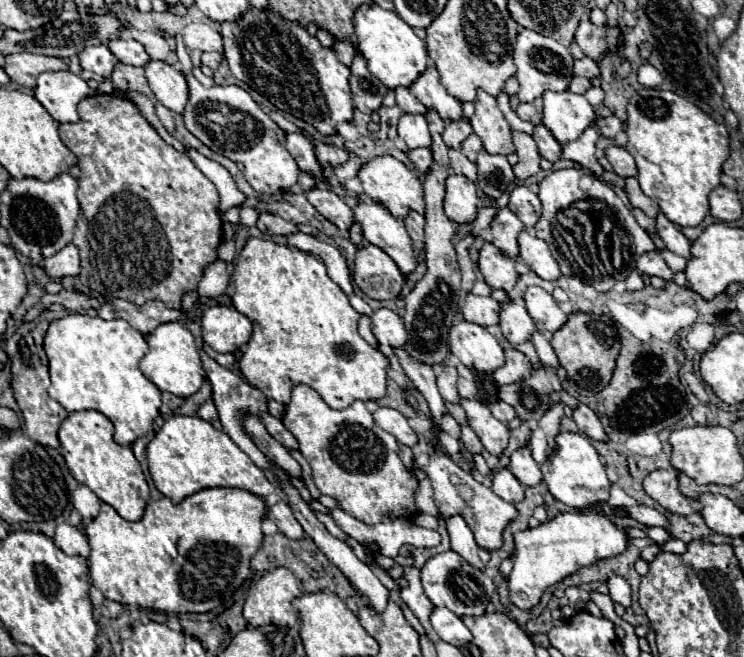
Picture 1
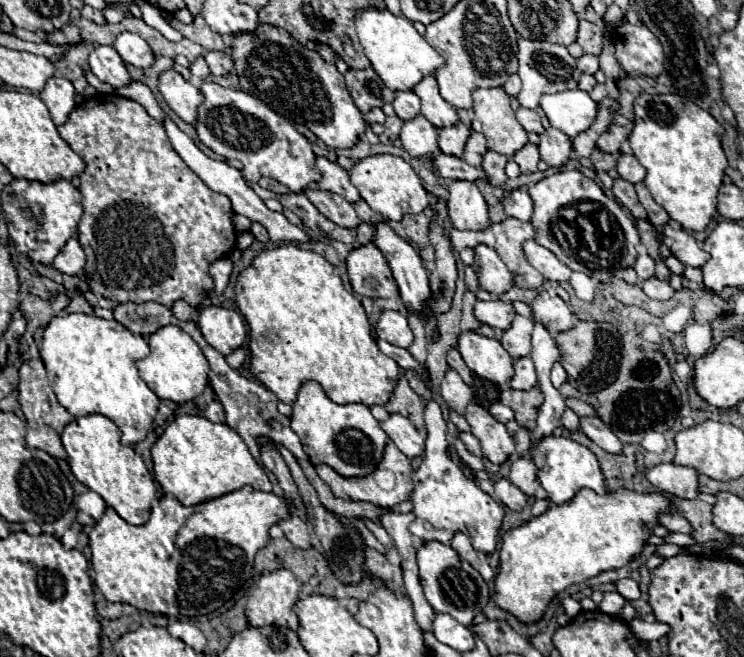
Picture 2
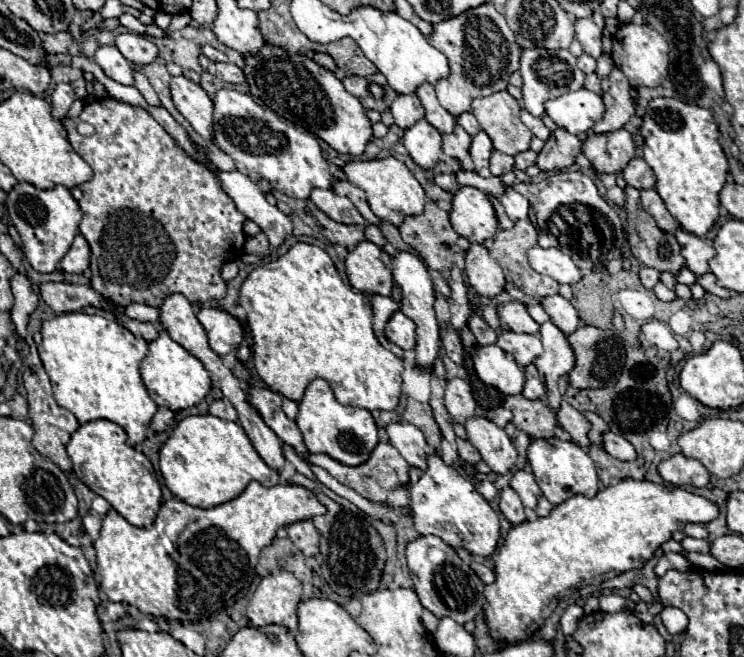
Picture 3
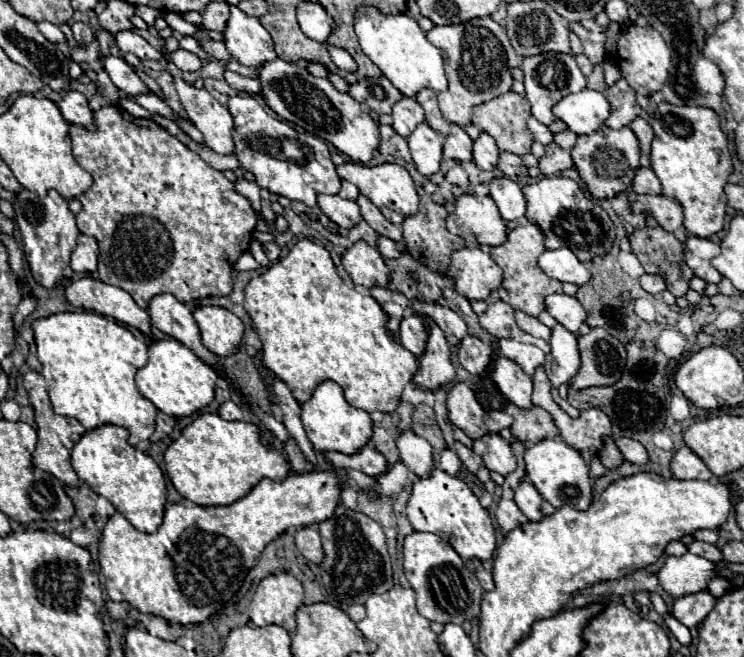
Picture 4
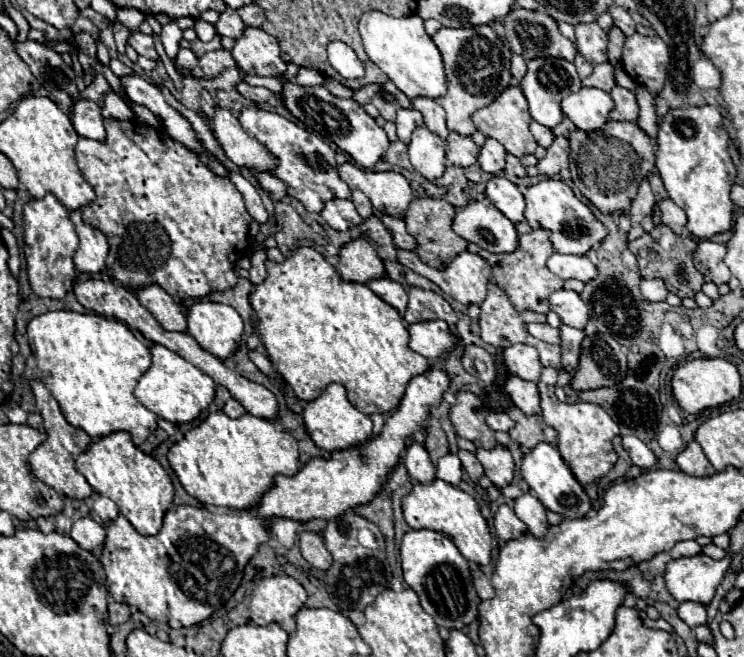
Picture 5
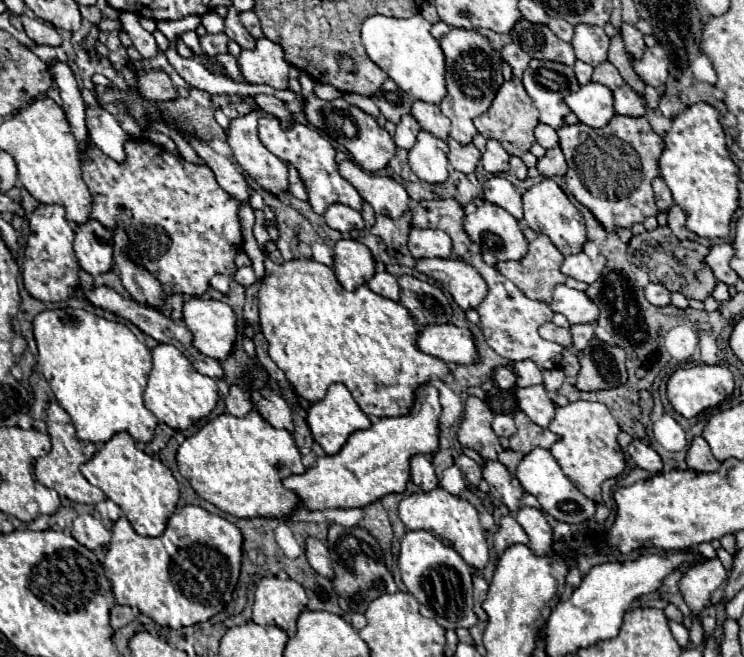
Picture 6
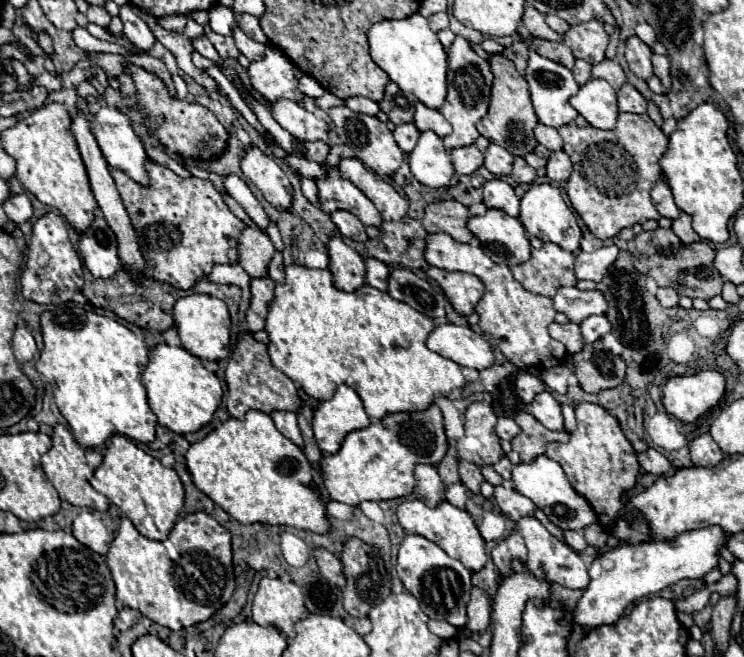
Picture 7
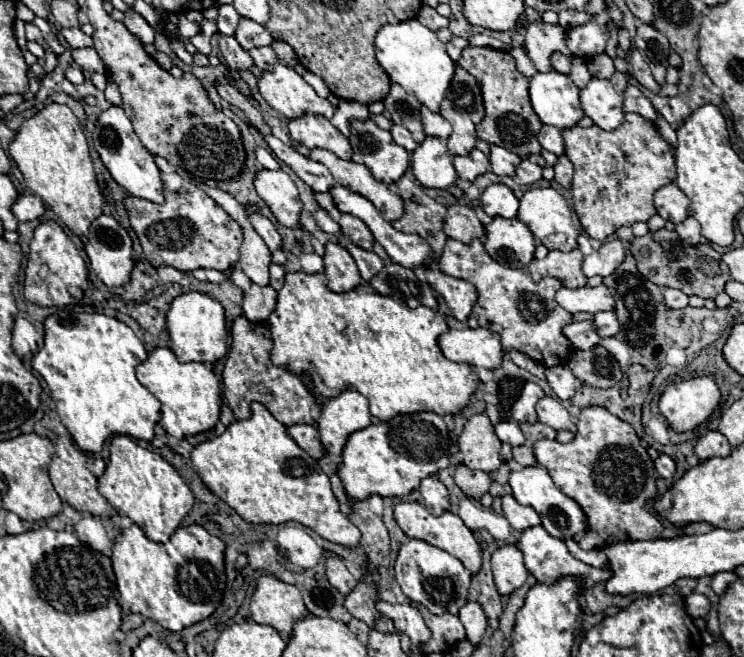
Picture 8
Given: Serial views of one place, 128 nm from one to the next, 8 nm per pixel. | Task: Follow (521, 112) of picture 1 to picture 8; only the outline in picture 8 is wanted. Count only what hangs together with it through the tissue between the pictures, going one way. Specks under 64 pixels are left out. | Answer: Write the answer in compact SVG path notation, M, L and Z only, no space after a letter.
M544 124L542 130L538 132L538 142L542 144L544 150L554 152L556 156L564 154L564 140L560 136L560 130L554 126Z

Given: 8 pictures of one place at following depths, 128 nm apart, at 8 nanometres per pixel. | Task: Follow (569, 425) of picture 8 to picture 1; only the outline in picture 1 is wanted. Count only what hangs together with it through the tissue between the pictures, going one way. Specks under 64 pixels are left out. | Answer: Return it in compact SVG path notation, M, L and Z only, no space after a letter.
M466 320L454 322L448 342L450 352L468 368L492 372L504 364L502 346L484 326Z

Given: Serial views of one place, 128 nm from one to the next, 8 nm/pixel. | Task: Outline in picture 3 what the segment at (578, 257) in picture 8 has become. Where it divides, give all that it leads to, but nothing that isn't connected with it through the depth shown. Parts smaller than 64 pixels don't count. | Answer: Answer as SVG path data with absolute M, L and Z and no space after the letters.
M516 220L512 230L498 230L496 232L494 246L490 248L492 258L504 268L504 274L506 274L506 292L510 296L514 296L516 300L520 300L522 304L538 304L544 296L558 294L558 282L552 280L550 276L538 274L528 264L526 250L532 248L532 246L536 246L536 238L538 238L538 232L536 232L536 228L534 228L534 224L530 220Z

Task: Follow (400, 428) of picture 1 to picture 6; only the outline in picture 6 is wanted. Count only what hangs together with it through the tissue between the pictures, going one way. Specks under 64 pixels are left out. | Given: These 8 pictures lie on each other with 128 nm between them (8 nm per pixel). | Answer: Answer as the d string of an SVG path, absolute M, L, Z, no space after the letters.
M416 454L410 460L410 474L412 474L412 482L418 484L424 492L434 490L438 486L438 478L434 472L434 466L430 462L428 456L424 454Z

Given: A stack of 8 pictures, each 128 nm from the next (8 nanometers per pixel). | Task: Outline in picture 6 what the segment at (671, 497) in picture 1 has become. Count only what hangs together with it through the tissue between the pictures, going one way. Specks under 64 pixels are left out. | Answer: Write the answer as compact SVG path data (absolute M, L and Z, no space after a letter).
M704 438L692 440L688 454L686 454L686 464L690 470L696 470L696 472L716 472L720 468L720 462L714 460L710 446Z

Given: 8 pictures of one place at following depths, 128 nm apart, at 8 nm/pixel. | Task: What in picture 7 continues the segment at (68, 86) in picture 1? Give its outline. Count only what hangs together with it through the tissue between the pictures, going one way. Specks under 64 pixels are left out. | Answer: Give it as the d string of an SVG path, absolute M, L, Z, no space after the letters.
M104 106L94 114L90 126L106 162L128 174L132 180L148 184L148 174L144 170L148 156L140 138L134 134L130 120L120 110Z

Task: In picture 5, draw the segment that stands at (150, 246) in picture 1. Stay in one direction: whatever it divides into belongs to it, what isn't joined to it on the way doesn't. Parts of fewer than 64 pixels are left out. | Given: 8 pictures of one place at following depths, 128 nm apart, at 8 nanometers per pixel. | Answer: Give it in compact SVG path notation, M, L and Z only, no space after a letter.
M104 118L104 128L106 128L106 138L102 142L98 140L88 140L88 138L78 138L78 144L74 148L76 152L76 162L80 172L84 174L84 178L88 180L88 184L94 188L96 192L96 200L88 206L82 208L82 220L86 224L92 224L94 228L98 228L100 232L104 232L104 236L108 238L110 244L110 252L106 258L106 268L110 270L112 280L120 282L124 288L136 292L140 288L158 284L160 288L164 288L174 300L184 300L184 298L204 298L210 292L216 290L230 290L236 286L236 262L244 256L244 252L248 250L248 228L252 222L252 216L246 212L242 194L234 188L234 184L224 178L224 176L216 176L194 152L188 152L188 148L180 148L180 144L176 144L176 140L172 140L170 136L166 136L164 132L146 126L146 124L134 124L134 122L126 122L126 120L116 120L116 118Z

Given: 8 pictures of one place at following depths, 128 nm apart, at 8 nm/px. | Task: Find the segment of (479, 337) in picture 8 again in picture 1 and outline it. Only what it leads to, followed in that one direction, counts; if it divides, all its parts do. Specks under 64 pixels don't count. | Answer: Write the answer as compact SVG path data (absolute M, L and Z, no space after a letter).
M380 308L374 312L372 332L382 346L392 346L392 348L404 346L408 338L406 330L402 328L402 318L388 308Z

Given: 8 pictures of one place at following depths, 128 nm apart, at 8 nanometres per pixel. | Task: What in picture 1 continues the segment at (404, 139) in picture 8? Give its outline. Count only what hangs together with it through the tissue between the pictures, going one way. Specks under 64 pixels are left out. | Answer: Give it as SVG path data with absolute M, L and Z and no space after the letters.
M396 88L396 104L408 114L424 114L428 110L424 104L420 104L420 100L416 100L416 96L410 94L408 88Z

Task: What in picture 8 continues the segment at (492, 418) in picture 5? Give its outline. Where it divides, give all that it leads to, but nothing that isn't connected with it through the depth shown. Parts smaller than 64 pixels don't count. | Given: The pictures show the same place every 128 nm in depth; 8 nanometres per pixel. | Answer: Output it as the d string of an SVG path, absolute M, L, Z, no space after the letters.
M502 420L496 424L496 436L502 440L502 442L508 442L510 446L520 446L524 444L524 434L520 432L518 424L512 422L512 420Z

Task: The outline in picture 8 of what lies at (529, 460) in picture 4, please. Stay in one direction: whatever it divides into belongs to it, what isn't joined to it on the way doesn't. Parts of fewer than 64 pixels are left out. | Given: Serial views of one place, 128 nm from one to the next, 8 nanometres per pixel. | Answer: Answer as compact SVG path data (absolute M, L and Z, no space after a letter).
M530 466L530 468L520 468L514 470L510 474L510 486L512 486L512 494L520 504L532 506L540 518L542 518L542 526L548 530L550 536L556 538L572 538L574 534L586 530L586 516L580 508L580 504L576 504L576 500L572 500L570 496L566 496L564 492L560 492L550 476L550 472L544 466Z

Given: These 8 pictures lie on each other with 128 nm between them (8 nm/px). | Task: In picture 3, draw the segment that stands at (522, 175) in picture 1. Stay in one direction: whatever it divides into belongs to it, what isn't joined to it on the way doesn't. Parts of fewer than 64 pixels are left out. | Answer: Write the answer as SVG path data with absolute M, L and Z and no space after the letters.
M526 150L526 152L520 152L516 158L516 168L518 170L526 170L526 168L530 168L530 166L534 166L536 164L536 152L534 150Z

